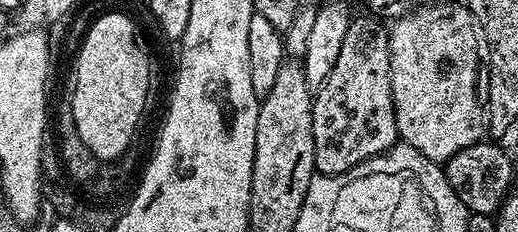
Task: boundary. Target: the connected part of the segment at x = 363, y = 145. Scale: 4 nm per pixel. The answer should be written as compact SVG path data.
M366 16L352 20L337 63L333 63L329 79L325 79L311 102L315 172L324 177L341 175L391 149L400 140L393 107L389 33L382 20Z

